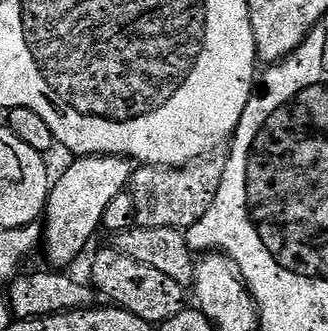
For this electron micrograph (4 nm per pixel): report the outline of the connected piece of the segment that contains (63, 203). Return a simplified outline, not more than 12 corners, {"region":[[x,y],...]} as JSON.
{"region":[[80,156],[47,196],[41,241],[71,267],[130,186],[128,158]]}

